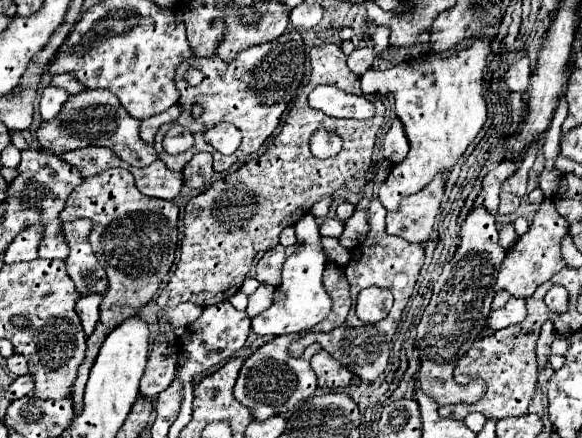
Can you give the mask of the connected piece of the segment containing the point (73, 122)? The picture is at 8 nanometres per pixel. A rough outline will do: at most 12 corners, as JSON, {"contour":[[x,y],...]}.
{"contour":[[107,89],[69,95],[63,151],[99,145],[133,167],[157,159]]}

